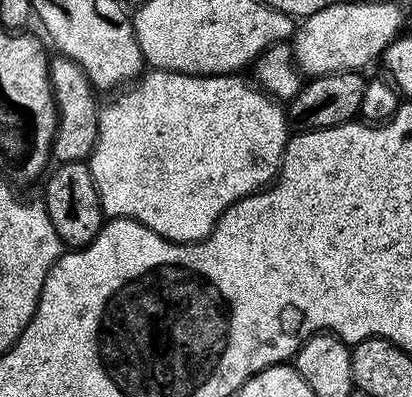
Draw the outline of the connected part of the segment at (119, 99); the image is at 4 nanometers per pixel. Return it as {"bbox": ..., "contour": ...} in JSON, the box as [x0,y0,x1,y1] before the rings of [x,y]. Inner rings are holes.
{"bbox":[87,69,290,243],"contour":[[[148,69],[139,76],[131,86],[121,90],[108,104],[99,108],[100,120],[96,144],[90,158],[87,160],[88,168],[92,171],[96,192],[100,198],[100,208],[105,216],[113,219],[136,219],[146,225],[163,239],[172,243],[199,243],[208,238],[216,228],[216,222],[232,203],[253,195],[256,191],[267,188],[280,174],[280,162],[284,160],[284,147],[290,138],[290,124],[285,108],[277,100],[261,91],[259,86],[247,83],[243,74],[231,75],[183,75],[177,71],[158,71]]]}

